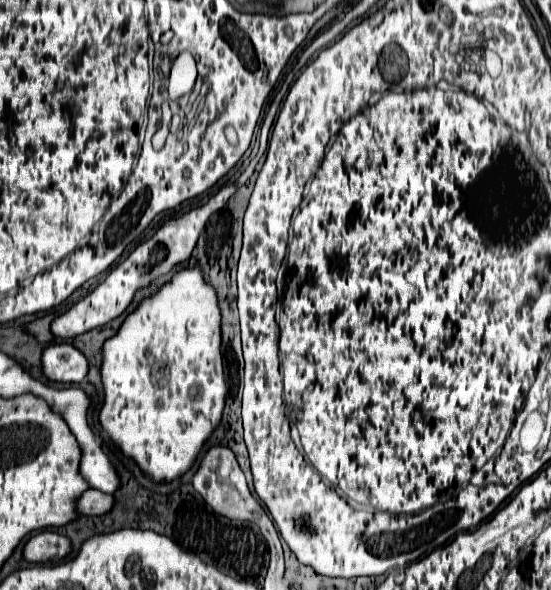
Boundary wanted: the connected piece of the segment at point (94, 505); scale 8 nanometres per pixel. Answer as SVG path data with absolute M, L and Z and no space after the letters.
M88 490L78 500L78 510L86 516L102 516L102 514L110 512L112 506L114 506L114 496L98 492L98 490Z

